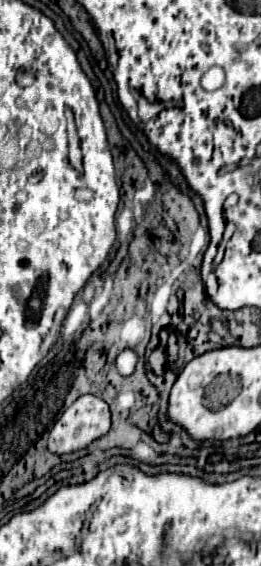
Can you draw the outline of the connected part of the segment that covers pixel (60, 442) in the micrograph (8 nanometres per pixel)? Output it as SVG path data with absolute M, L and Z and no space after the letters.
M81 396L55 422L49 434L49 452L61 456L77 452L103 438L111 428L111 412L105 400Z

